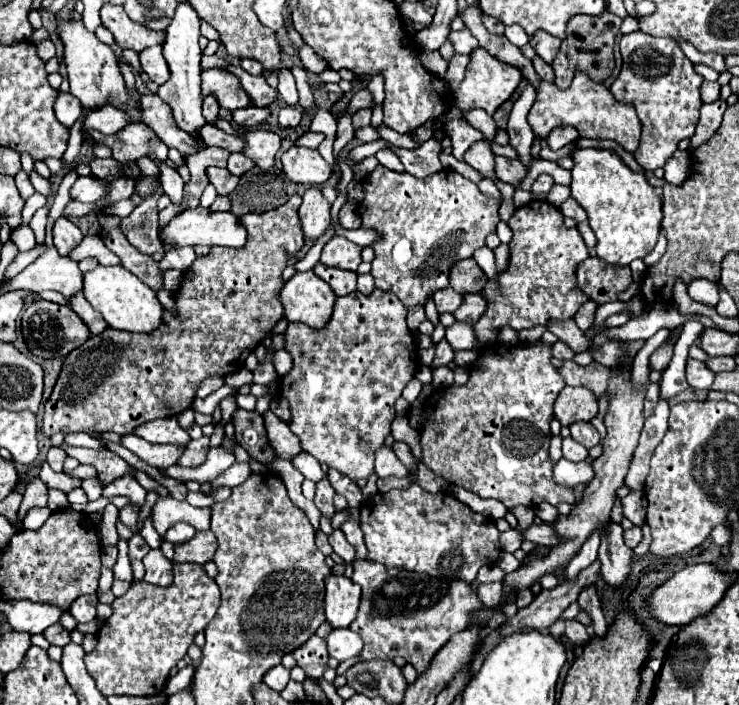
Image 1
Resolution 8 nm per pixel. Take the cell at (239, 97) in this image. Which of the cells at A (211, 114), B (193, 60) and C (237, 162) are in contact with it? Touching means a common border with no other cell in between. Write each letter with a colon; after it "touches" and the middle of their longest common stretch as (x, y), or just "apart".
A: touches (215, 97)
B: touches (200, 84)
C: apart

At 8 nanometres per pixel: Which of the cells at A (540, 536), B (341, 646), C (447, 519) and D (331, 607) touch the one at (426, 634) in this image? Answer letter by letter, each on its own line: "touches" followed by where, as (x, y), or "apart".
A: apart
B: touches (361, 638)
C: touches (419, 571)
D: touches (359, 602)

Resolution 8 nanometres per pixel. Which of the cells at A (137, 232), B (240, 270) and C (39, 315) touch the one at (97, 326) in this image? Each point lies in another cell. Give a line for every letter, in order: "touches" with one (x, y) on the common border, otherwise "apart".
A: apart
B: touches (100, 333)
C: touches (81, 320)

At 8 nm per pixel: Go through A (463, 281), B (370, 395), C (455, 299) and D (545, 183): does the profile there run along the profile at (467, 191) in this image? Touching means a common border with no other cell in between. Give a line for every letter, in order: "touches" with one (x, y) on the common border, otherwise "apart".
A: touches (452, 267)
B: touches (394, 294)
C: touches (439, 289)
D: apart

